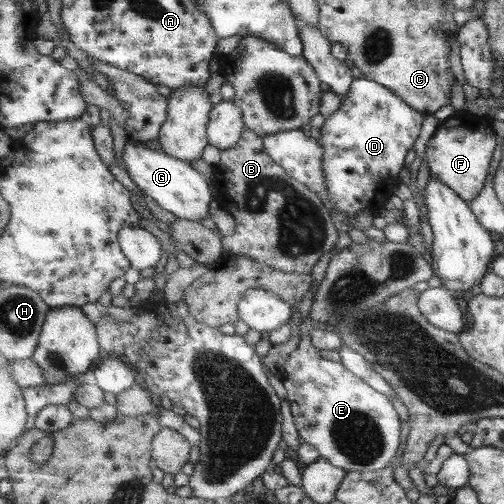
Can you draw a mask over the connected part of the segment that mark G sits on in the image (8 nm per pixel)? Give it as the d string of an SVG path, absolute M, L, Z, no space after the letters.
M132 141L125 144L122 160L131 180L163 209L178 218L190 221L209 217L209 204L215 199L211 185L206 177L193 169L187 161Z

